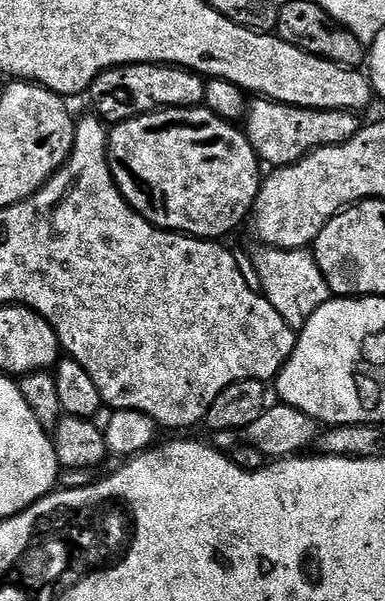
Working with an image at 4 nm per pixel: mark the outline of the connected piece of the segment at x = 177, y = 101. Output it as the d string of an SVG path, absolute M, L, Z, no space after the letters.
M130 63L127 67L112 67L103 71L93 81L90 96L92 95L92 103L96 106L95 114L103 119L105 124L115 125L165 107L199 107L204 102L204 89L205 80L194 71L158 63Z

